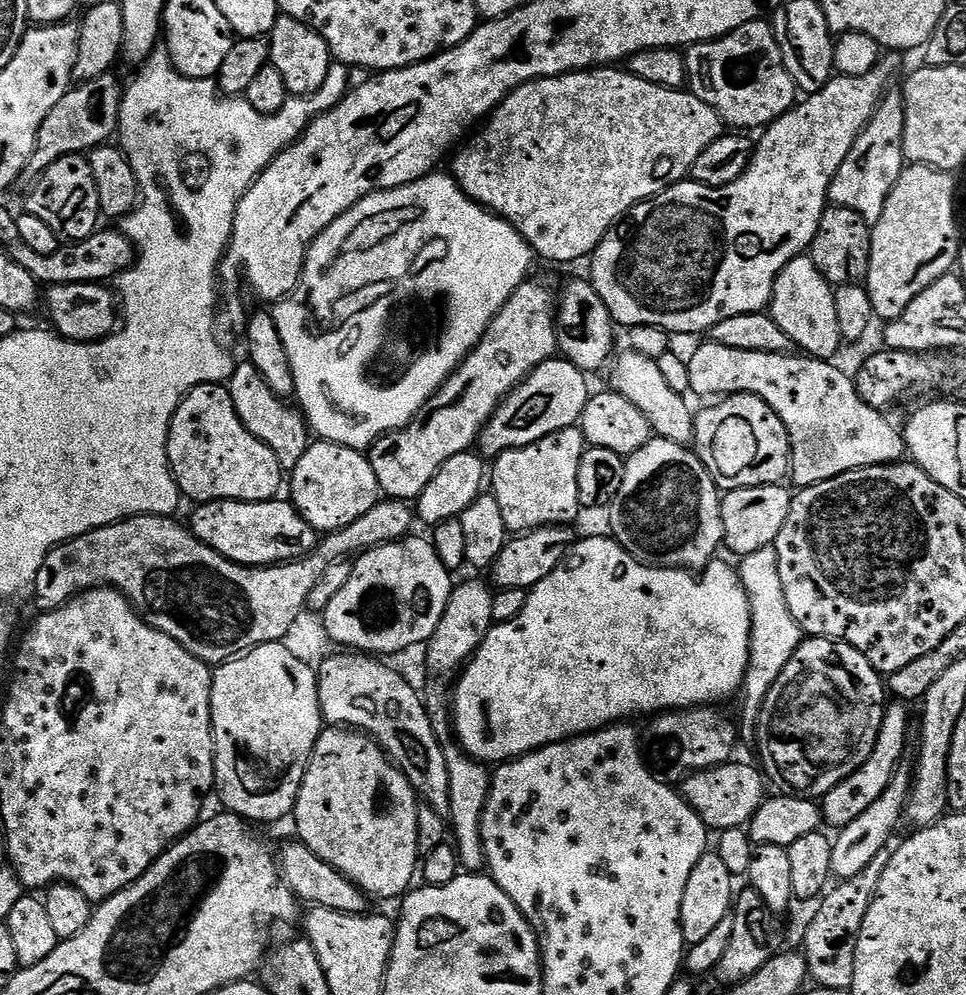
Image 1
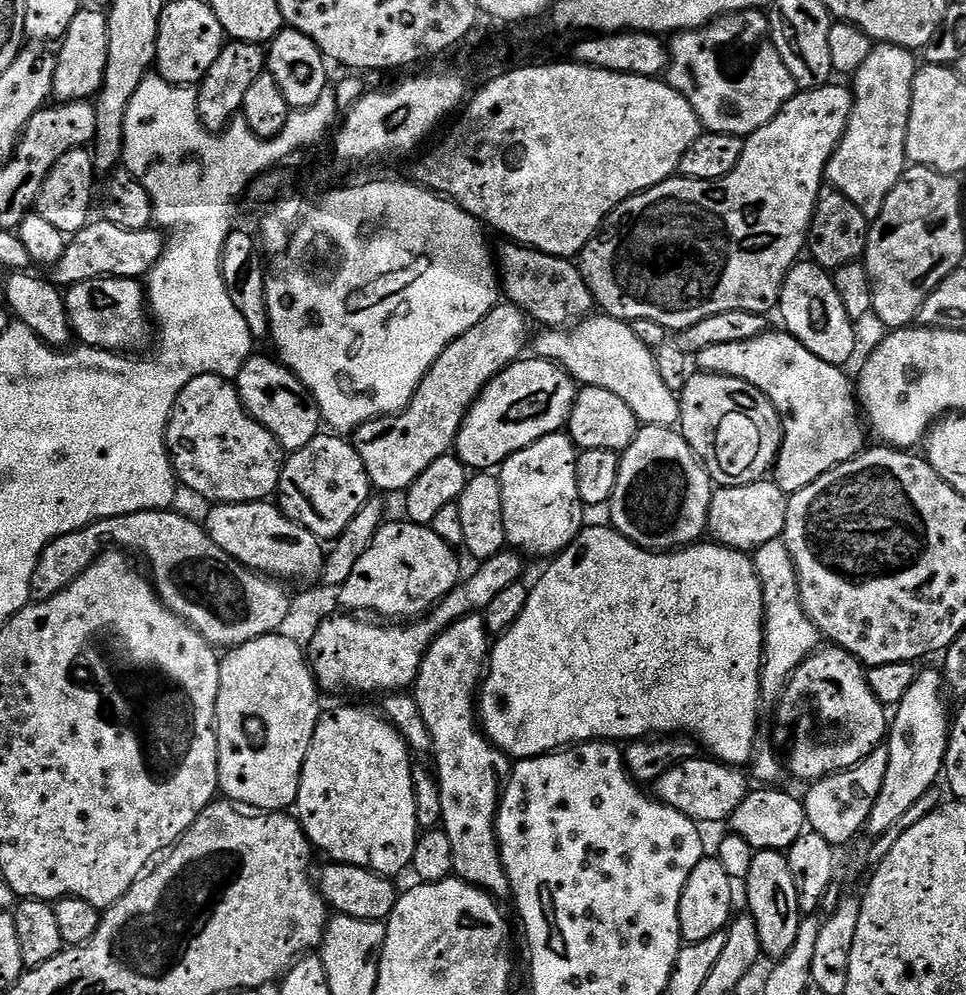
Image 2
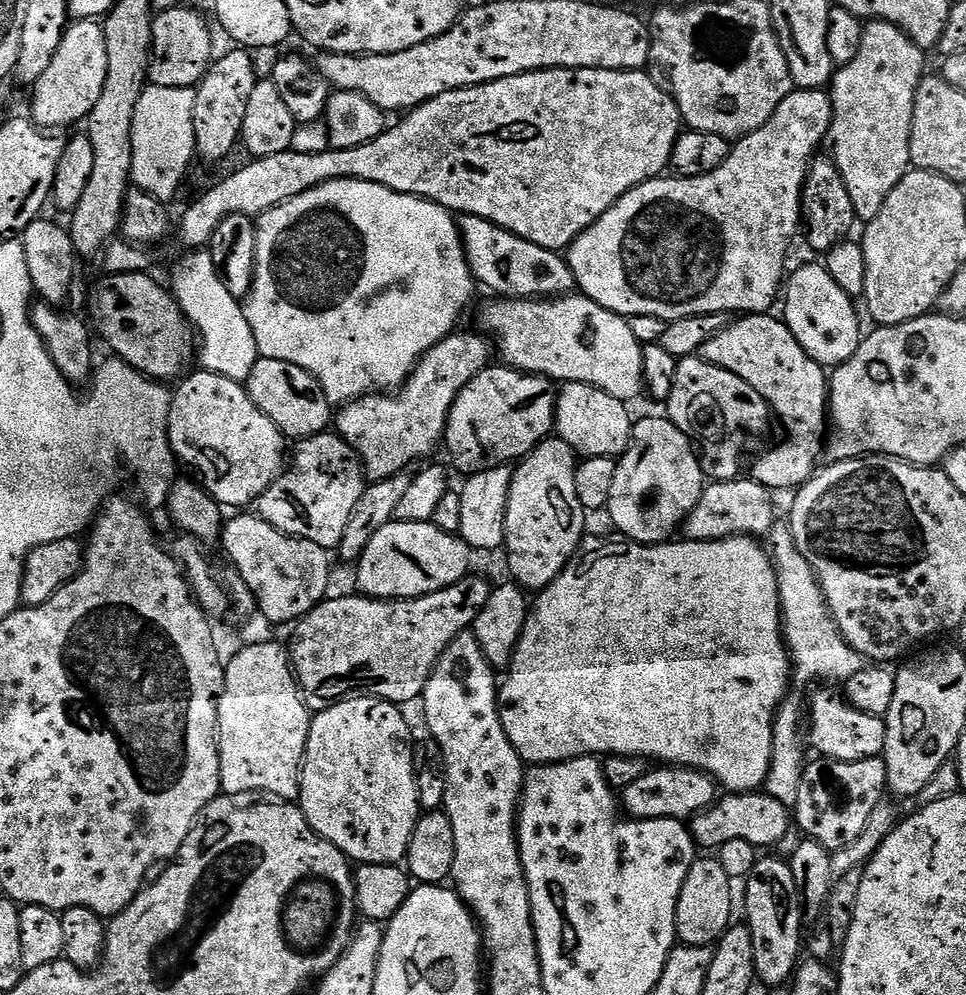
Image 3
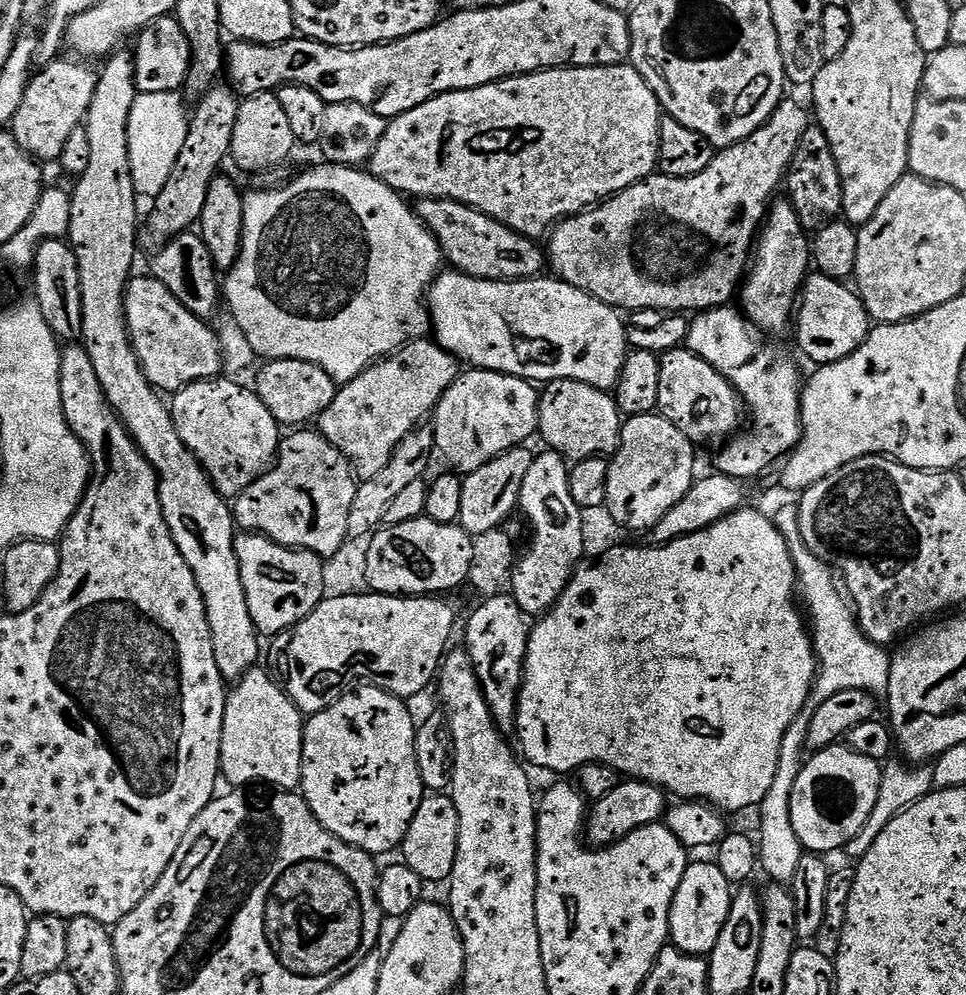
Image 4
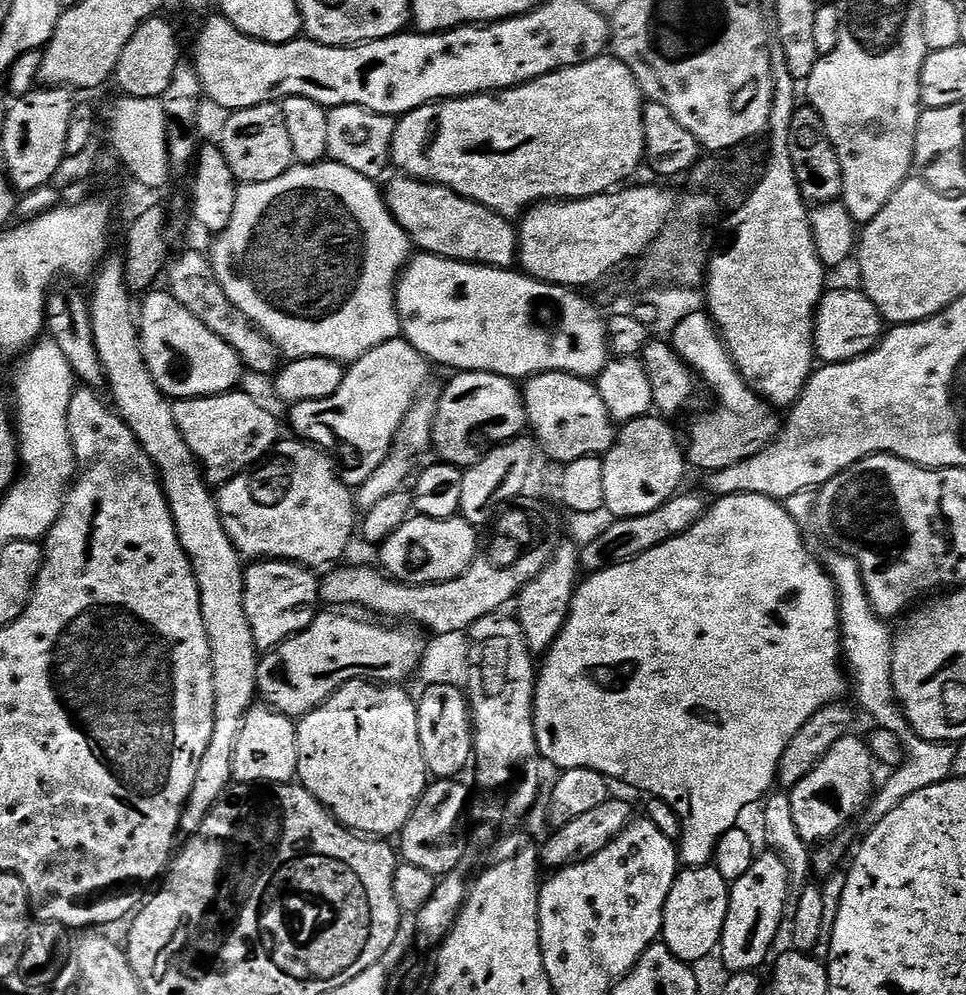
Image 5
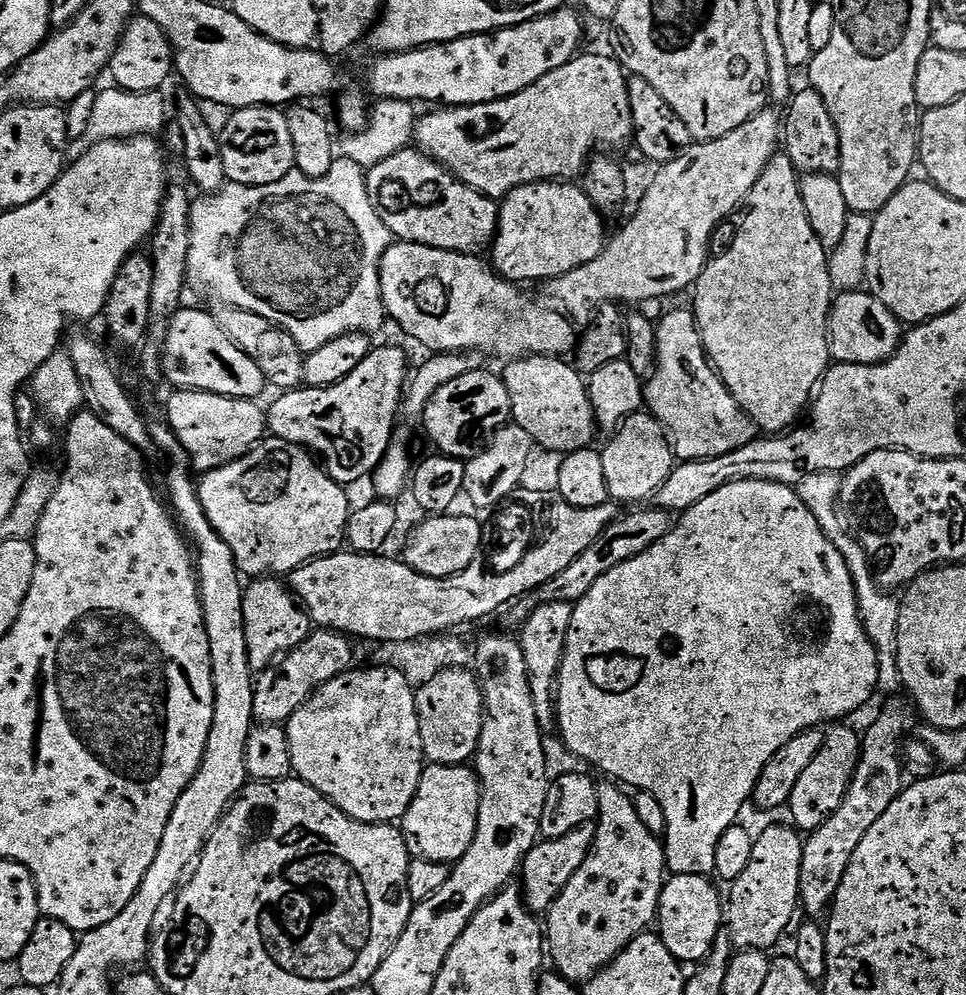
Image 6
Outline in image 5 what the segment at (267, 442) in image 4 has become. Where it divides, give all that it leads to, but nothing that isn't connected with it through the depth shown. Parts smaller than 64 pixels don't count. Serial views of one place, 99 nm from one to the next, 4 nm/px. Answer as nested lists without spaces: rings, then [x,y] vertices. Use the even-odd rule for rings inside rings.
[[[233,390],[231,392],[223,392],[217,396],[195,396],[189,400],[177,400],[172,405],[174,410],[174,422],[178,422],[178,430],[182,430],[182,438],[186,438],[186,446],[190,446],[190,450],[200,461],[203,471],[206,473],[206,479],[209,485],[219,486],[225,484],[227,480],[233,480],[237,474],[244,472],[246,469],[251,468],[260,463],[265,456],[271,453],[272,449],[276,447],[278,441],[281,439],[280,424],[276,421],[276,416],[272,412],[267,412],[258,401],[252,396],[247,396],[244,390]]]

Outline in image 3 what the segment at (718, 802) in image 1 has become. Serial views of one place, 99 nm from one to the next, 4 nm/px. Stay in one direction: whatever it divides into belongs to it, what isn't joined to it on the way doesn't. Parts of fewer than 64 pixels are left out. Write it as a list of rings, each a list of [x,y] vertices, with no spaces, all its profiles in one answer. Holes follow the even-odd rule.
[[[656,766],[642,774],[636,782],[630,782],[622,790],[622,808],[633,820],[691,821],[699,812],[705,812],[718,799],[717,781],[694,768]]]

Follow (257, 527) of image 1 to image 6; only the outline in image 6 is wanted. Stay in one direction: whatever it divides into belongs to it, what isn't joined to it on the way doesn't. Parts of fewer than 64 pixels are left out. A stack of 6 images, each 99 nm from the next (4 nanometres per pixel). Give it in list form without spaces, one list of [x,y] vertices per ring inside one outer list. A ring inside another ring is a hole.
[[[256,578],[244,590],[246,654],[256,674],[263,673],[264,669],[277,663],[281,656],[294,651],[314,631],[312,619],[305,612],[304,605],[285,585],[284,589],[276,580],[279,579]]]

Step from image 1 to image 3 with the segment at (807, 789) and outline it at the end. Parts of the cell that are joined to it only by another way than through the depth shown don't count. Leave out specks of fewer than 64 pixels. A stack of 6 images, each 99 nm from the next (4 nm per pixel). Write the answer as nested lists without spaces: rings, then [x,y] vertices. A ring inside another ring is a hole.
[[[824,686],[821,692],[816,692],[812,696],[812,701],[806,704],[806,740],[812,743],[812,748],[816,751],[817,757],[826,760],[841,760],[842,762],[854,762],[855,760],[875,760],[883,753],[886,742],[886,730],[881,717],[871,716],[857,708],[848,707],[842,699],[839,691],[831,692],[831,687]]]

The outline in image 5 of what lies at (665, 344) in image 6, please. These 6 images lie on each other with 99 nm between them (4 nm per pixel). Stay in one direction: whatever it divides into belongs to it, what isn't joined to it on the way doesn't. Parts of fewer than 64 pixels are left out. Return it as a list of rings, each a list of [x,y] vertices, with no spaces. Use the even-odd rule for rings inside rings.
[[[707,311],[683,318],[670,335],[672,349],[692,368],[701,381],[712,387],[720,412],[704,412],[692,420],[686,436],[686,460],[689,465],[701,468],[704,474],[724,470],[758,454],[772,443],[782,427],[777,409],[761,398],[755,387],[749,386],[732,361],[720,330]]]

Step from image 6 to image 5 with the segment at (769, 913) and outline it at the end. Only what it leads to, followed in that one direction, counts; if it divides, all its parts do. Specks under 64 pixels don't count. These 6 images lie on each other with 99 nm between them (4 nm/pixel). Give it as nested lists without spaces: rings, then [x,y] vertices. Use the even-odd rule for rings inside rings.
[[[768,850],[757,855],[756,860],[742,874],[742,878],[731,881],[728,894],[728,913],[722,926],[722,938],[718,957],[728,967],[729,973],[756,972],[764,964],[776,935],[780,932],[780,923],[785,923],[790,908],[790,889],[788,871],[782,858]]]

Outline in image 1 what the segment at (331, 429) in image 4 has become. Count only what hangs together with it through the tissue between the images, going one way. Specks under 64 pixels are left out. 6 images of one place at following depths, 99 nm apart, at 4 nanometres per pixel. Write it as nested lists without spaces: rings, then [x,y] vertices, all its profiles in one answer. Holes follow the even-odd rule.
[[[522,283],[514,290],[472,353],[425,402],[415,420],[397,432],[387,432],[367,449],[374,478],[378,478],[385,497],[415,501],[426,490],[430,478],[438,474],[442,462],[469,451],[479,441],[480,432],[496,413],[496,407],[542,362],[557,355],[558,304],[554,292],[544,284],[532,283]]]

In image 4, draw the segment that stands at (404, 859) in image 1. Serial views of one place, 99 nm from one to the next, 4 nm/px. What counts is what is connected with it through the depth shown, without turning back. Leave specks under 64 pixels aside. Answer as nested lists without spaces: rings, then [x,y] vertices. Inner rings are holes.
[[[356,686],[345,691],[326,710],[311,713],[304,725],[304,761],[302,762],[299,791],[310,806],[314,818],[318,822],[322,822],[322,826],[326,826],[326,830],[330,830],[330,834],[334,834],[342,842],[353,844],[355,848],[361,848],[364,852],[379,854],[379,852],[392,852],[395,848],[397,851],[403,845],[406,830],[426,795],[426,789],[418,770],[418,758],[416,757],[416,729],[418,724],[417,721],[412,721],[412,712],[404,704],[407,703],[401,697],[390,694],[381,688]]]

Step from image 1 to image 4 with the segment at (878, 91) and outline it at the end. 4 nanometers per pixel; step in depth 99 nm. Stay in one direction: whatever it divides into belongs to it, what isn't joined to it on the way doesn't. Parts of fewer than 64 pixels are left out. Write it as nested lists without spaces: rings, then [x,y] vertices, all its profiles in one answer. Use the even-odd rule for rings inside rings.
[[[785,98],[780,101],[772,117],[754,135],[742,142],[732,144],[728,148],[719,149],[710,162],[710,166],[706,166],[706,170],[702,170],[702,174],[694,174],[690,178],[674,178],[673,176],[665,176],[663,174],[653,174],[648,179],[640,181],[639,184],[622,190],[617,196],[612,196],[609,200],[605,200],[604,203],[560,221],[552,229],[546,240],[546,243],[548,243],[548,248],[546,244],[546,260],[550,268],[556,271],[553,273],[559,279],[566,281],[570,286],[590,293],[591,296],[598,298],[603,304],[609,304],[617,310],[625,310],[624,308],[628,308],[627,310],[653,308],[665,314],[699,314],[709,308],[719,308],[727,305],[731,301],[728,299],[731,296],[733,299],[741,287],[746,275],[746,269],[750,264],[750,253],[754,248],[754,237],[761,231],[769,207],[777,195],[775,192],[779,188],[781,191],[788,170],[792,167],[794,154],[802,142],[806,130],[810,127],[810,112],[807,107],[805,108],[798,101]]]

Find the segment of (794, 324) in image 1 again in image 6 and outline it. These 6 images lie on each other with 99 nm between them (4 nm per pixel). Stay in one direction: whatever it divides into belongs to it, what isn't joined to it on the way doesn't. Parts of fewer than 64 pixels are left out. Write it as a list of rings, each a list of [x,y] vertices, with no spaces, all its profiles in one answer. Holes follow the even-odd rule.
[[[867,290],[840,292],[828,315],[828,351],[838,364],[882,364],[889,360],[902,339],[901,321]]]

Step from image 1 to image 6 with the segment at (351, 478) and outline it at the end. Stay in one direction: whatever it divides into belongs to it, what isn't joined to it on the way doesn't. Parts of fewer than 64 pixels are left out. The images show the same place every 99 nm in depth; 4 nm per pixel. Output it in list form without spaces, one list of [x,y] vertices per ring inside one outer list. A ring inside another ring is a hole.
[[[265,438],[242,458],[203,473],[196,486],[202,510],[206,510],[206,518],[210,518],[210,526],[214,526],[232,551],[237,569],[248,578],[280,574],[276,572],[291,574],[319,556],[331,556],[333,552],[341,551],[346,544],[344,535],[350,511],[344,492],[347,492],[345,485],[331,480],[308,449],[275,438]]]

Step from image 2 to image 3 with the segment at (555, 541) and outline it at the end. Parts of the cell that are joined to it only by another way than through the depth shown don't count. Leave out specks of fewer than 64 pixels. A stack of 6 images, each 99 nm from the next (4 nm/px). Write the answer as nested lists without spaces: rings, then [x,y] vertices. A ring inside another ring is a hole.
[[[559,438],[543,440],[515,465],[508,509],[504,515],[503,551],[508,552],[508,572],[525,590],[543,590],[562,574],[585,539],[586,513],[574,490],[577,453]]]

